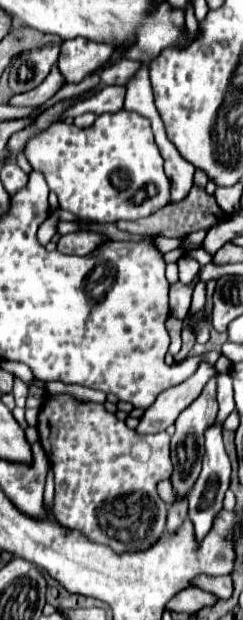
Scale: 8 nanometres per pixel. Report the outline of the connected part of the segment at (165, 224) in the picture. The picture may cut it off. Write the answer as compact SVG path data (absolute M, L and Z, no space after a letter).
M193 188L189 192L189 196L183 200L183 202L177 202L177 204L167 204L163 206L161 210L157 210L157 214L151 214L147 218L141 218L141 220L135 220L135 222L117 222L117 228L119 230L125 230L129 234L139 234L139 236L167 236L167 238L179 238L179 236L185 236L189 232L195 232L195 230L209 230L213 224L217 224L219 220L225 220L225 212L219 210L217 202L215 202L215 196L209 196L205 190L199 190L199 188Z

